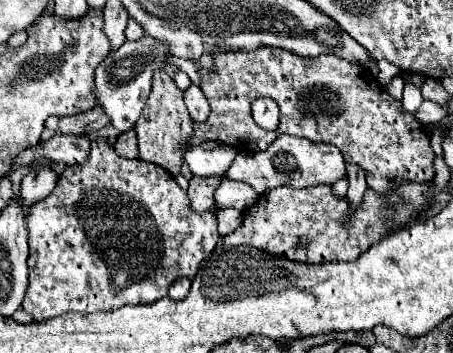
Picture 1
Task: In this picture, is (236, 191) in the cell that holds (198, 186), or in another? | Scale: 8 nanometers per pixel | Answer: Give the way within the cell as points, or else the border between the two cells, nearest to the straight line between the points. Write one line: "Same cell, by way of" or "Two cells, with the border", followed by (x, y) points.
Two cells, with the border (218, 210), (215, 201), (215, 193), (217, 192), (219, 185), (222, 183), (222, 178)

